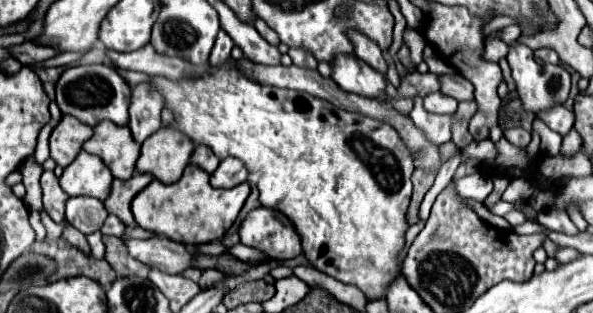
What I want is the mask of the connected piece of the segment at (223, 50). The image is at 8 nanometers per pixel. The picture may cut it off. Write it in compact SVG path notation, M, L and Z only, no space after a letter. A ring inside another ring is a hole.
M221 29L217 33L217 41L213 45L213 51L211 51L211 57L209 57L209 63L211 65L221 65L225 63L229 57L231 57L231 49L233 49L233 39Z

